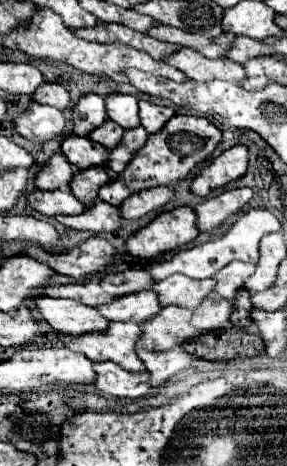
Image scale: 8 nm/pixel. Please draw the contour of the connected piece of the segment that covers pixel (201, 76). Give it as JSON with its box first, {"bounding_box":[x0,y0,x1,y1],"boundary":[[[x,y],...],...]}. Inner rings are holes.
{"bounding_box":[163,48,245,82],"boundary":[[[181,48],[169,56],[163,58],[169,66],[181,70],[189,80],[195,82],[211,82],[211,80],[229,80],[229,82],[243,82],[245,70],[241,64],[231,62],[229,58],[205,58],[203,54],[191,50],[191,48]]]}

